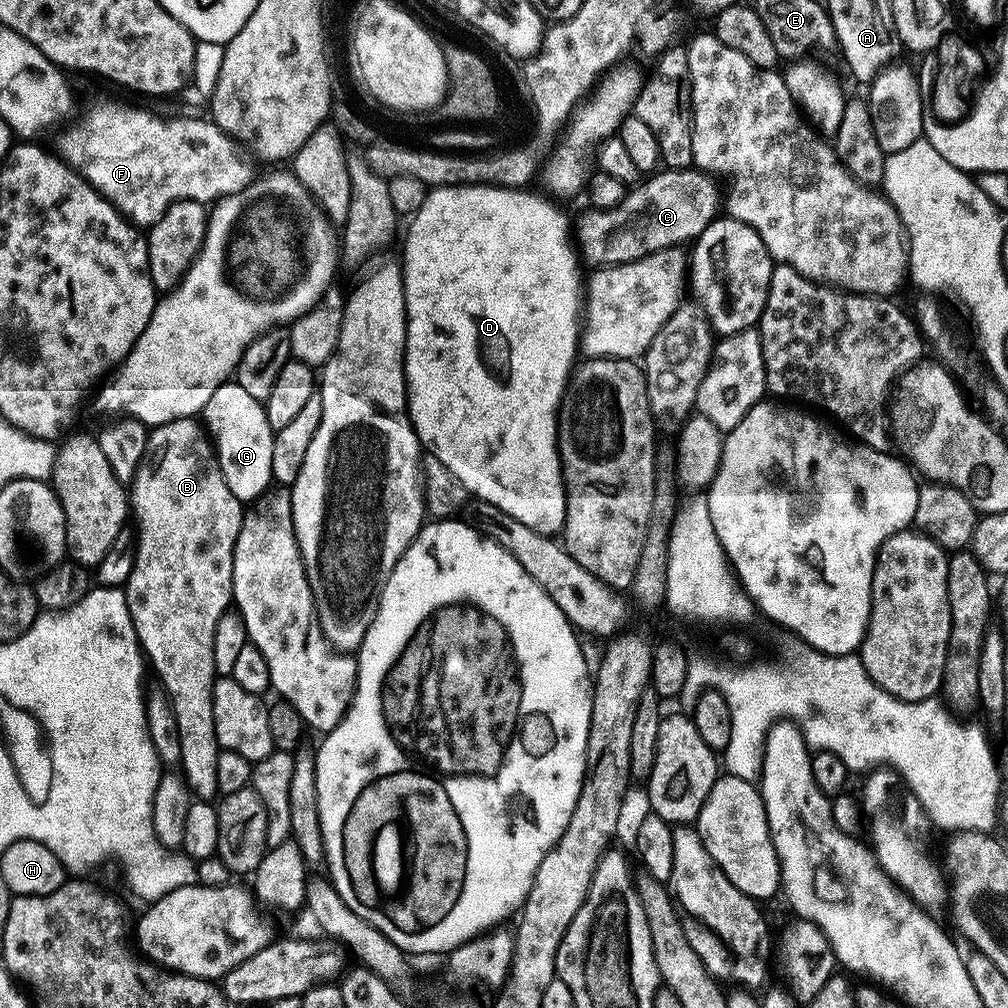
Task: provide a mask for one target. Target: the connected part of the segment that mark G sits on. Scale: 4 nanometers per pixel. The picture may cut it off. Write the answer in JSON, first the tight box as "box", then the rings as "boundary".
{"box":[202,382,274,502],"boundary":[[[225,382],[210,394],[202,413],[202,424],[215,449],[220,462],[220,472],[226,486],[241,502],[251,502],[262,493],[269,491],[272,478],[272,438],[274,430],[270,426],[264,404],[255,400],[249,392],[235,382]]]}

